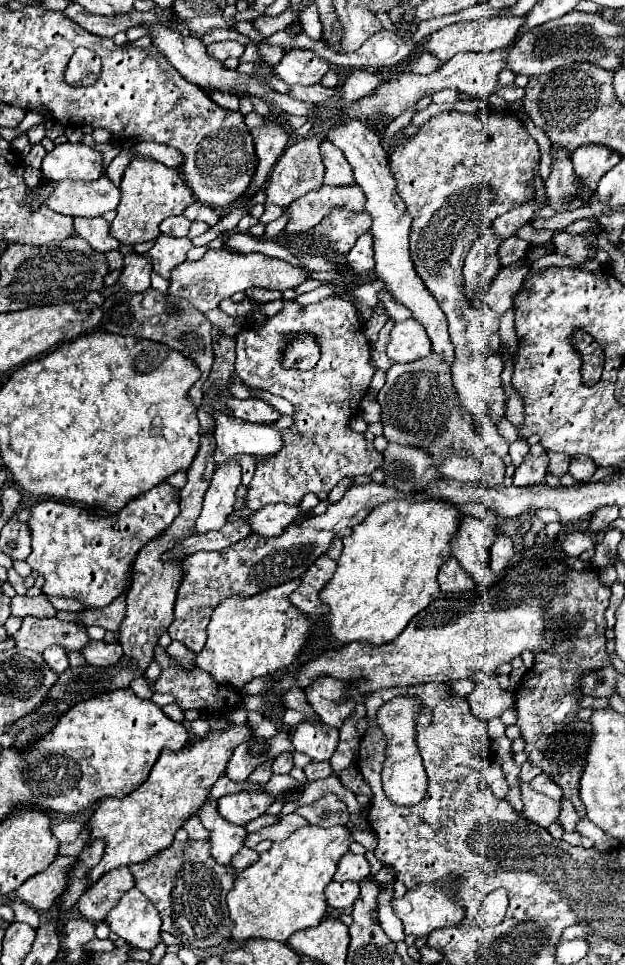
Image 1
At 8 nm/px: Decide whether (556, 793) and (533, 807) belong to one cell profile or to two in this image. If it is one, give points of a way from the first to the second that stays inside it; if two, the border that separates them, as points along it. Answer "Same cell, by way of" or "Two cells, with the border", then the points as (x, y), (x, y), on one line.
Two cells, with the border (529, 783), (529, 789), (545, 794), (550, 798), (554, 798), (554, 800), (561, 800)

